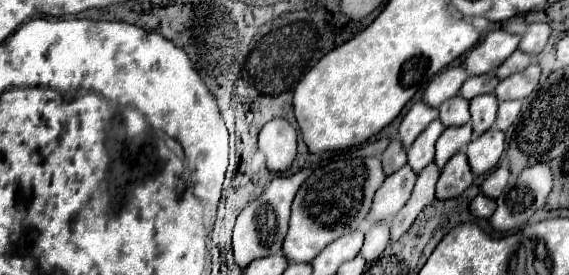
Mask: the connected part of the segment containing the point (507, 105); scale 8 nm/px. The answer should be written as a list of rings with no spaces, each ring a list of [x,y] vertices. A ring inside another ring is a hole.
[[[504,101],[504,103],[500,103],[500,107],[498,107],[496,127],[498,127],[500,131],[506,131],[506,129],[514,123],[514,119],[518,117],[520,107],[522,107],[520,101]]]

